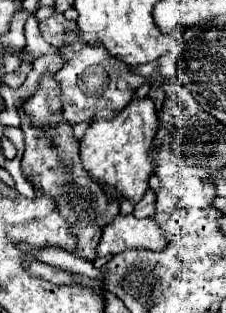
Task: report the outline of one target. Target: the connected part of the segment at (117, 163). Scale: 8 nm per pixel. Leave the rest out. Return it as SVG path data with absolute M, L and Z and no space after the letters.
M144 96L132 100L126 108L114 114L114 118L96 118L90 128L84 144L80 144L82 164L92 172L112 196L130 198L134 204L144 196L148 188L148 176L152 174L152 158L148 156L152 146L152 136L156 134L156 106L154 100Z

